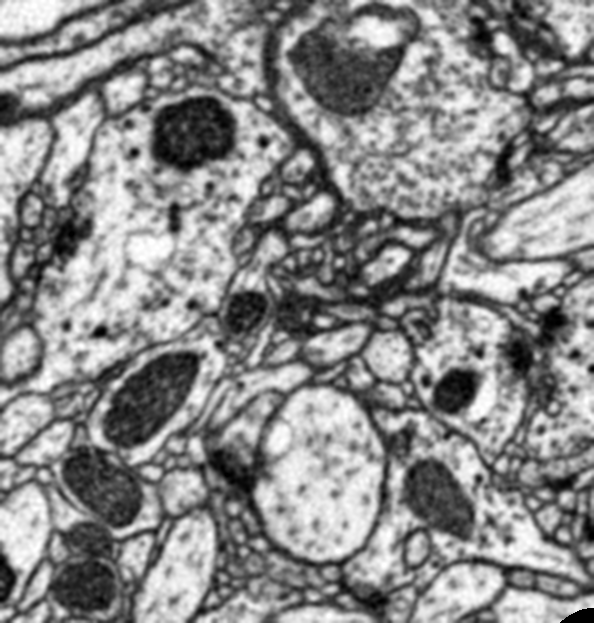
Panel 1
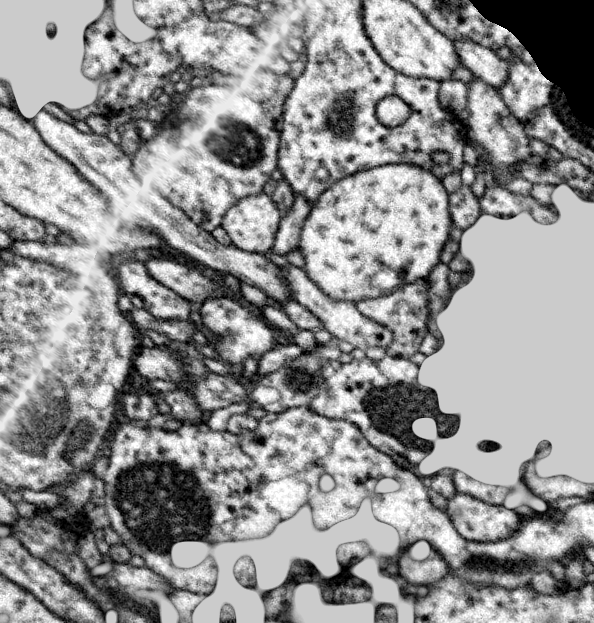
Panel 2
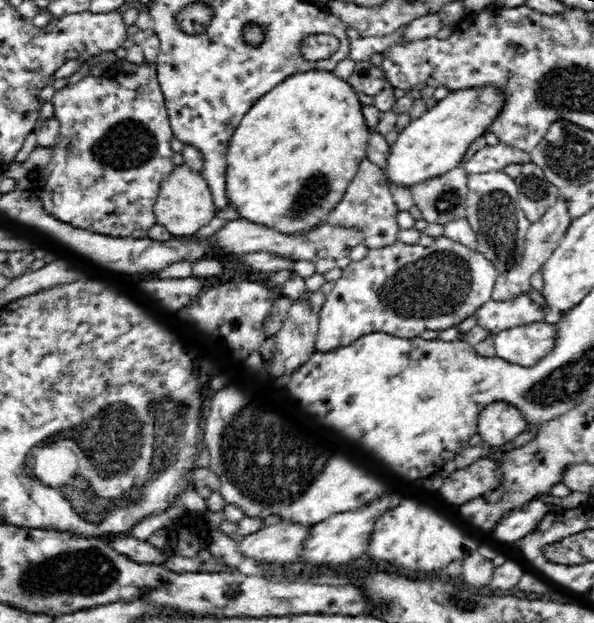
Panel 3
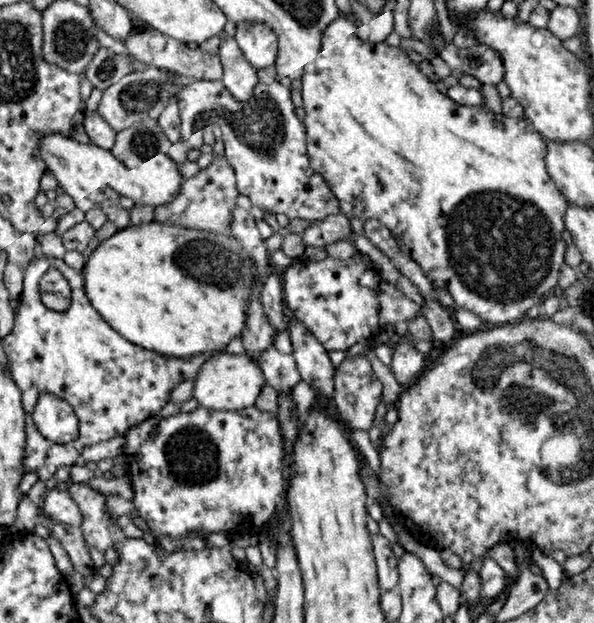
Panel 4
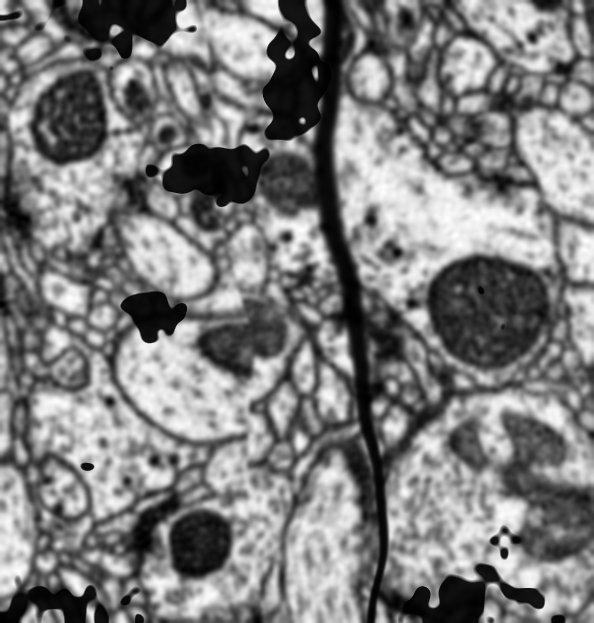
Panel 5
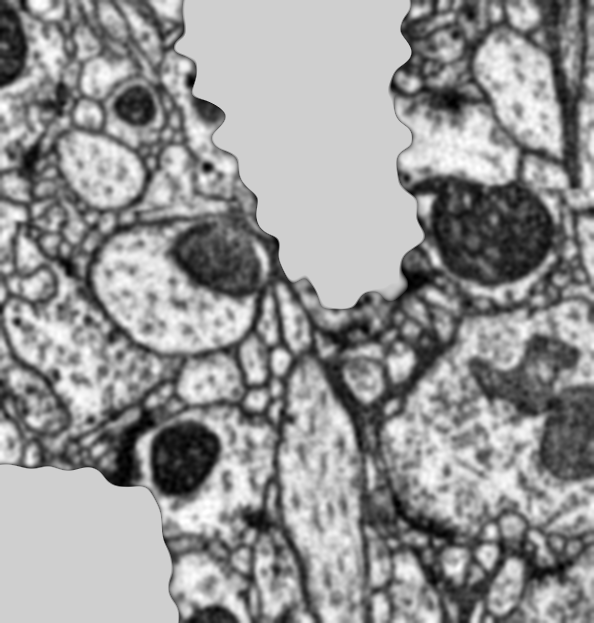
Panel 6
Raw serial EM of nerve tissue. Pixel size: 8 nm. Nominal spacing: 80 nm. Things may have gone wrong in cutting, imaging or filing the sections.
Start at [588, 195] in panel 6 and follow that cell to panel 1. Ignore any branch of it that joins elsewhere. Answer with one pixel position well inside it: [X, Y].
[73, 126]

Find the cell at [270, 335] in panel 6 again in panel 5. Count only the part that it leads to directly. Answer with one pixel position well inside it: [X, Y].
[302, 372]

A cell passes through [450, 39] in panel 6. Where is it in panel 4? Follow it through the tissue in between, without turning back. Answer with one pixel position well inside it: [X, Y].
[481, 61]

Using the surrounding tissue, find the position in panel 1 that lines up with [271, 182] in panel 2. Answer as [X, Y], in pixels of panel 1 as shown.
[416, 396]

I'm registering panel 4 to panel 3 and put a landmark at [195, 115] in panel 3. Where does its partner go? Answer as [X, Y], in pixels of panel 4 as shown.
[149, 391]

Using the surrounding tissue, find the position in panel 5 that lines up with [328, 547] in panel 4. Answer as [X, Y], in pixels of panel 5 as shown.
[320, 607]

